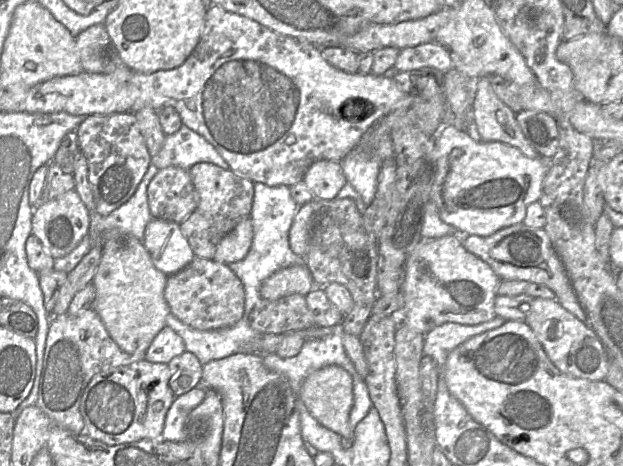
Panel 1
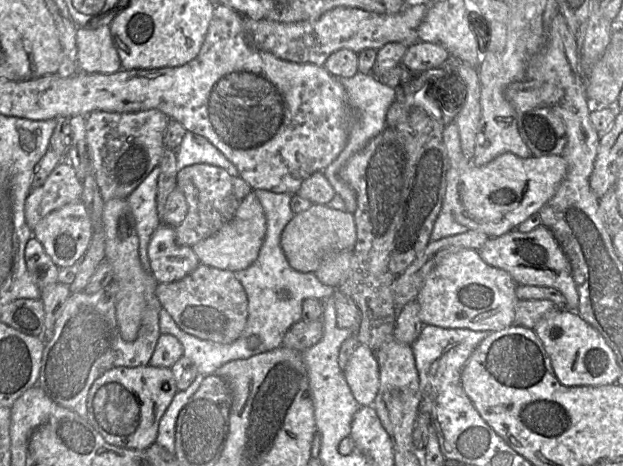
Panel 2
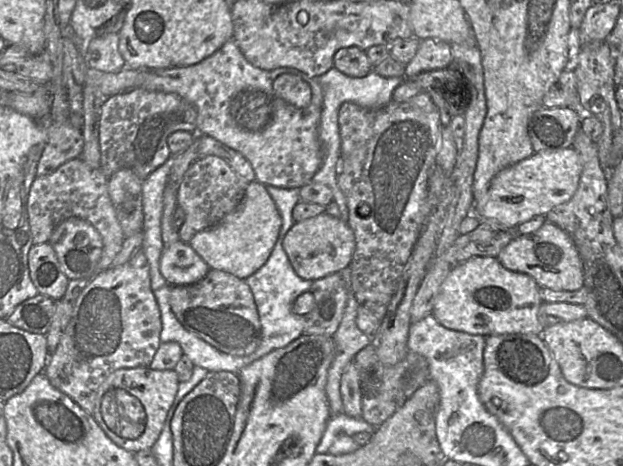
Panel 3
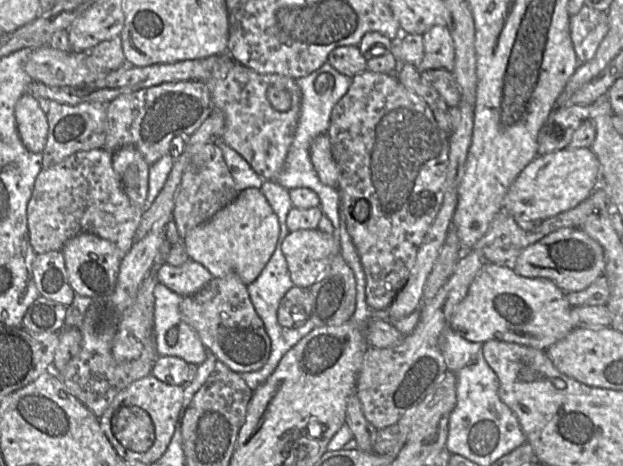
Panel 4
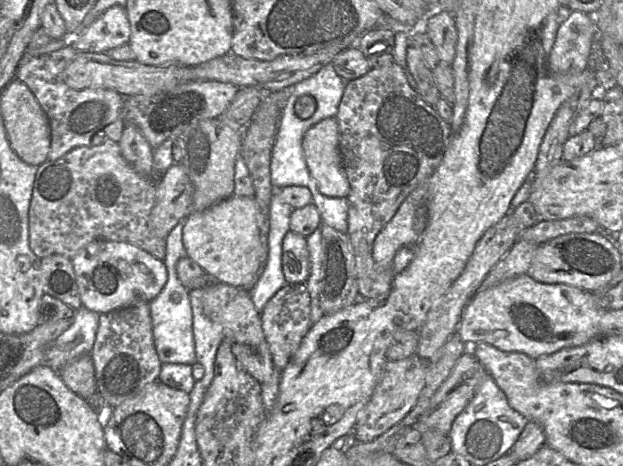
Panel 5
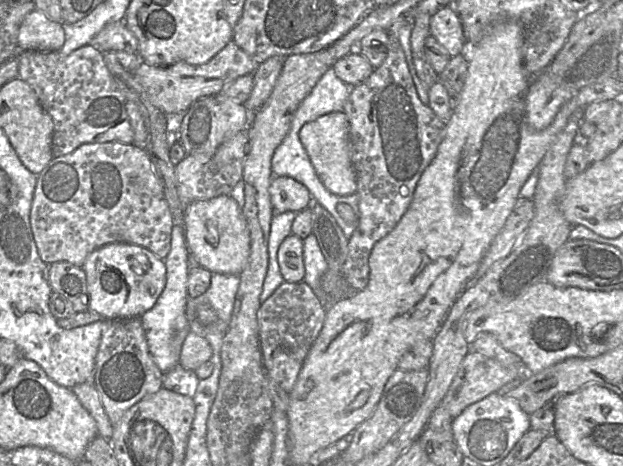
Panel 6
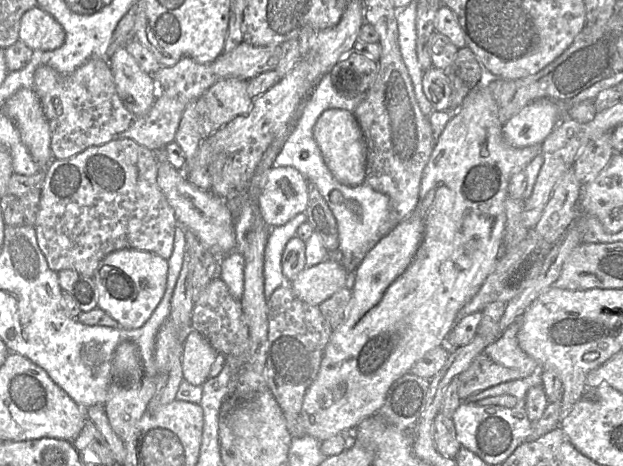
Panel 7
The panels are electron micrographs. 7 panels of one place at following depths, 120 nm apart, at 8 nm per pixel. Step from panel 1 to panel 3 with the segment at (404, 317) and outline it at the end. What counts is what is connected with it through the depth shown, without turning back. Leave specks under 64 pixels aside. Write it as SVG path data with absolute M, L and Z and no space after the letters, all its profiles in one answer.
M476 256L453 267L431 314L445 328L472 335L541 335L545 328L538 318L541 288L533 277L506 269L496 257Z

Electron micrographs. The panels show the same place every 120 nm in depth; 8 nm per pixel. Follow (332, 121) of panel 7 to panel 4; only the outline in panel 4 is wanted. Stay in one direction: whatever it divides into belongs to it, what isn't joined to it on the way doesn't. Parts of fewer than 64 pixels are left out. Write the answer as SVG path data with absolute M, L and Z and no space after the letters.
M328 132L313 139L310 145L310 158L320 181L325 185L338 188L338 167L332 153Z

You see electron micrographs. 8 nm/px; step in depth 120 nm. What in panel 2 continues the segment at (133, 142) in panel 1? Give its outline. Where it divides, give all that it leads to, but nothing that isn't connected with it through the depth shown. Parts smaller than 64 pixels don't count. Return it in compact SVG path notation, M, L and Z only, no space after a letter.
M157 109L133 113L95 111L86 117L86 142L90 169L95 175L104 202L111 199L127 199L145 180L151 171L159 166L165 150L165 131L171 118Z

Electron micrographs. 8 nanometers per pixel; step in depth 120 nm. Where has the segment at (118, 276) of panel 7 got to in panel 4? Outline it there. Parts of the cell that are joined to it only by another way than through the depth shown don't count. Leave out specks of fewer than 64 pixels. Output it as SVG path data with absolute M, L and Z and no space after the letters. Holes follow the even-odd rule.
M82 233L71 238L64 245L62 253L69 284L76 294L94 299L114 291L123 257L115 244L94 234ZM192 259L178 267L162 264L157 268L157 277L159 283L182 297L195 294L214 278L206 267Z

